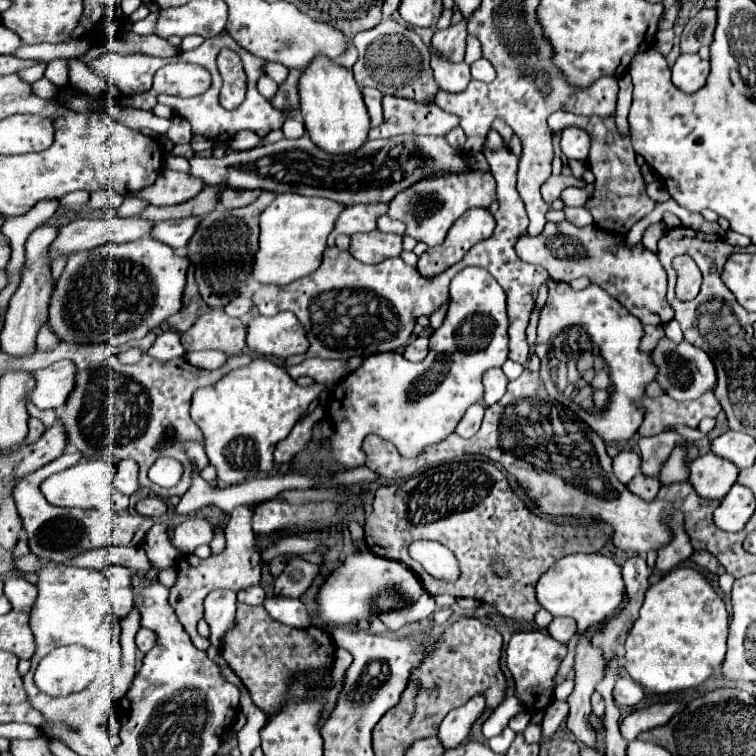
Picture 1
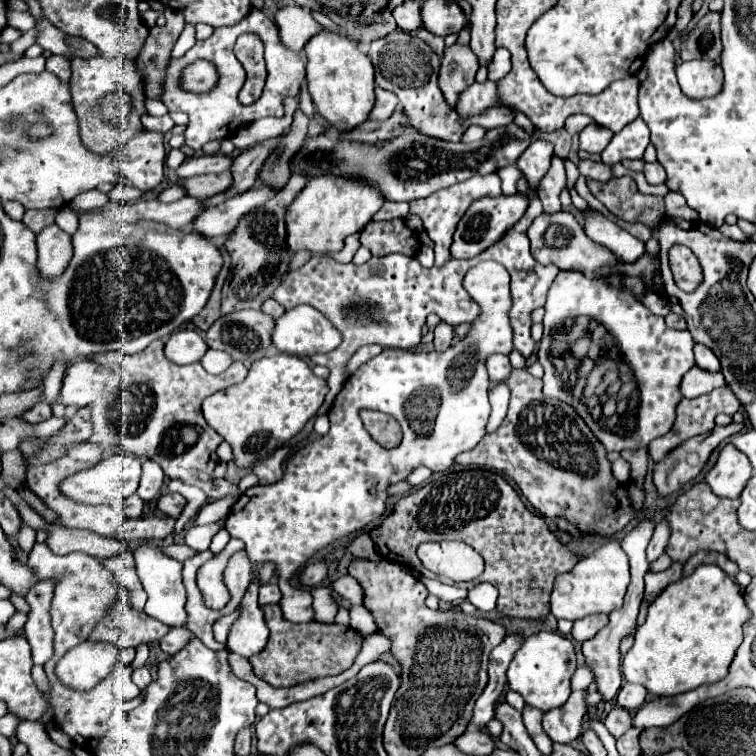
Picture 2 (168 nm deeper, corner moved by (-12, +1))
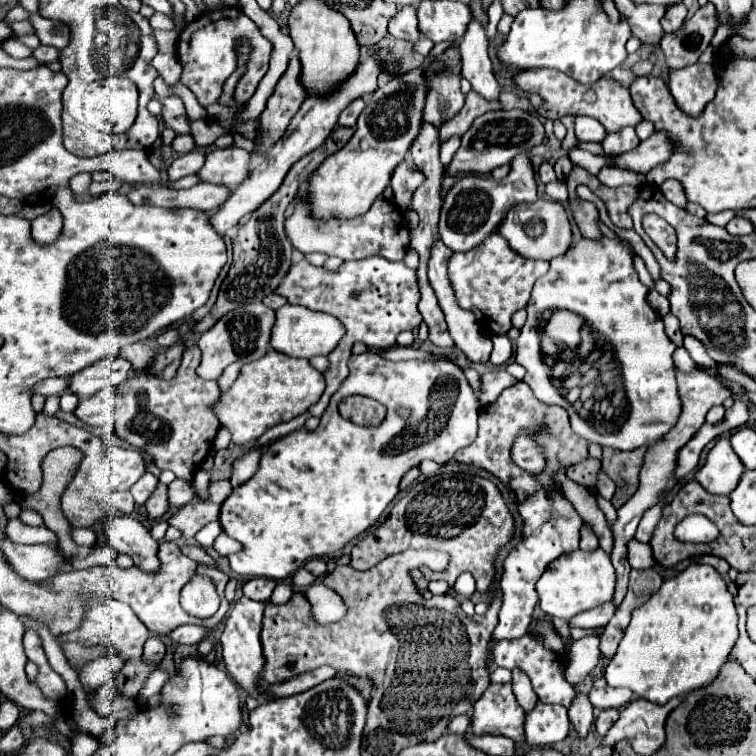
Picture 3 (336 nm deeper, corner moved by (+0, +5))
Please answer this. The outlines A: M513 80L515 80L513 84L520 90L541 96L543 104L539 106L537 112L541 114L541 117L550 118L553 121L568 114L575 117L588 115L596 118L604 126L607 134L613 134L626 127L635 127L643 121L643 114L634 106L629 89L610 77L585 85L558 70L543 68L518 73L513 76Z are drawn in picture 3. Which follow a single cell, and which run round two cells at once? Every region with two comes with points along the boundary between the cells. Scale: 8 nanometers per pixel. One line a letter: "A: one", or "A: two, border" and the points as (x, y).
A: one

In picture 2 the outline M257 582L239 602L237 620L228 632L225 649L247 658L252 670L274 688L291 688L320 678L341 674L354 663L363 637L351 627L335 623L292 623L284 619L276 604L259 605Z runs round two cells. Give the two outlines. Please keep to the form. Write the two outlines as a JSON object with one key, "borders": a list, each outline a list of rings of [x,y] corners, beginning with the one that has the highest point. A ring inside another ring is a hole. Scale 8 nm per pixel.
{"borders":[[[[255,582],[239,602],[237,620],[232,623],[225,643],[225,649],[229,652],[247,659],[259,654],[266,647],[269,638],[258,597],[259,589]]],[[[276,604],[261,605],[264,621],[269,630],[266,647],[248,661],[258,678],[274,688],[291,688],[320,678],[341,674],[354,663],[363,637],[351,627],[335,623],[292,623],[284,619],[281,607]]]]}

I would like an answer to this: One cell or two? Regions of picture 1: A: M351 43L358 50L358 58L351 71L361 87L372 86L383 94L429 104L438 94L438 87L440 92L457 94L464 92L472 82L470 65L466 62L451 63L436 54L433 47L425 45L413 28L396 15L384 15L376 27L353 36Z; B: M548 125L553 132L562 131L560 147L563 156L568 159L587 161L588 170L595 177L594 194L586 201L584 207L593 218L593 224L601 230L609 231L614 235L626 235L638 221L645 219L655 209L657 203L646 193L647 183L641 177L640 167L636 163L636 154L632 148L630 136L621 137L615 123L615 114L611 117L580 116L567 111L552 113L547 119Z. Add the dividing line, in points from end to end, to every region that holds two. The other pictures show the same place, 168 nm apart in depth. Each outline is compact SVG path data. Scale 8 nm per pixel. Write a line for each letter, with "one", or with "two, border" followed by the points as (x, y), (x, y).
A: two, border (429, 46), (432, 75), (438, 86)
B: two, border (562, 131), (566, 127), (573, 125), (579, 126), (587, 133), (590, 138), (587, 160)

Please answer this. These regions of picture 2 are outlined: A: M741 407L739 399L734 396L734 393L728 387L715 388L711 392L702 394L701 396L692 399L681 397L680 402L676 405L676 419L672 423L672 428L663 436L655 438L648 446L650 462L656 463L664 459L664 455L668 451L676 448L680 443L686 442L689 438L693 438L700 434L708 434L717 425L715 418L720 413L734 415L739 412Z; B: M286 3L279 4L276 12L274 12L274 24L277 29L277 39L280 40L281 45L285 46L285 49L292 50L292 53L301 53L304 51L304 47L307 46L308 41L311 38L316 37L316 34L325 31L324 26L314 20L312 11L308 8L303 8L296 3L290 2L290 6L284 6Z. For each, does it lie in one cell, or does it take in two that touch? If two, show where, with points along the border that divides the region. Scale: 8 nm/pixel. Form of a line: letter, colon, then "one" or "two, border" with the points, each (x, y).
A: one
B: one

